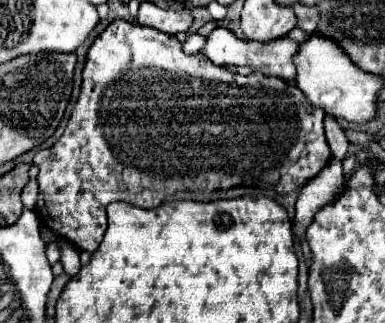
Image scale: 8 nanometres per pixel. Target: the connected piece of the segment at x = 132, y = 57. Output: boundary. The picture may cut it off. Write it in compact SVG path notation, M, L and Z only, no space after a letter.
M113 20L97 36L97 40L93 42L93 46L87 52L81 94L79 94L79 100L73 108L73 114L65 126L63 136L51 148L39 150L33 158L33 162L39 166L39 176L37 176L39 196L37 196L35 212L39 214L41 222L47 228L51 228L55 234L65 238L67 242L71 242L75 248L95 252L103 234L105 234L105 228L107 228L105 208L107 208L107 204L117 202L117 200L129 202L139 208L155 208L165 200L165 196L175 194L175 192L183 192L183 190L213 192L213 190L227 190L227 188L235 188L235 186L261 186L261 188L265 188L265 182L269 188L277 190L279 194L289 194L293 190L299 190L311 178L315 178L319 174L319 170L323 166L327 166L327 162L331 158L331 152L329 152L329 146L327 146L327 140L323 134L323 118L325 118L325 112L317 106L311 108L305 102L305 96L295 86L287 84L287 94L285 94L285 82L281 78L269 78L269 76L263 76L257 72L253 72L249 76L241 76L237 72L231 72L229 68L215 66L201 52L185 54L183 42L179 42L171 34L165 34L165 32L153 30L153 28L145 28L139 24L131 24L127 20Z

